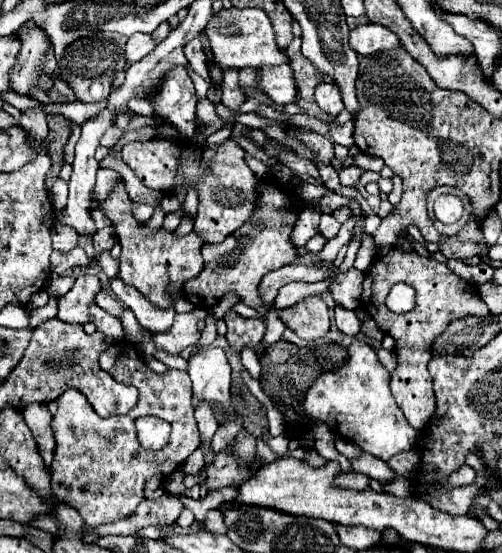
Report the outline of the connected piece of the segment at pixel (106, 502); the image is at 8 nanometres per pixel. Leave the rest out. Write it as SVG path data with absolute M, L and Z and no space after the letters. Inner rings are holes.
M124 341L112 343L112 347L104 349L104 353L100 353L100 367L104 371L108 371L118 382L138 387L140 397L138 397L138 403L134 405L134 409L126 415L120 415L120 417L102 419L92 409L92 405L88 405L84 393L80 393L78 389L68 389L58 397L58 413L52 419L52 429L54 429L54 439L56 439L54 461L50 465L52 491L62 503L74 507L80 513L80 517L84 519L84 525L90 529L132 517L136 513L136 507L144 499L146 483L152 477L158 477L158 481L170 479L172 473L200 447L200 431L198 431L198 425L194 419L194 409L192 409L192 381L188 381L188 373L170 369L162 375L156 375L146 365L142 351L136 345L124 343ZM142 415L160 417L172 425L174 439L168 443L168 447L164 447L158 453L144 451L144 455L142 455L140 443L136 439L136 427L134 427L134 421Z

